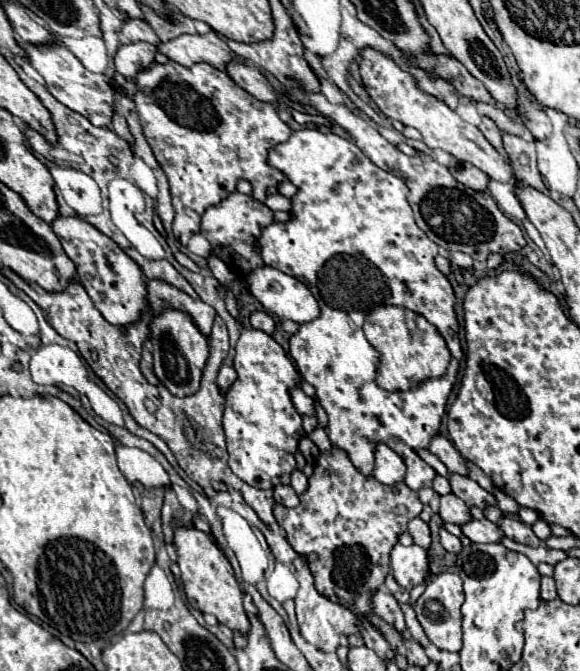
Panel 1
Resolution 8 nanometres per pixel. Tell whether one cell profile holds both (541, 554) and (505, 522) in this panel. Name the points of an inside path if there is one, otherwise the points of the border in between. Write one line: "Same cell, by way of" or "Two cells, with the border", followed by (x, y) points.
Two cells, with the border (503, 536), (509, 537), (510, 539), (517, 541), (518, 543), (529, 545), (530, 547), (538, 547), (538, 545), (544, 544)

